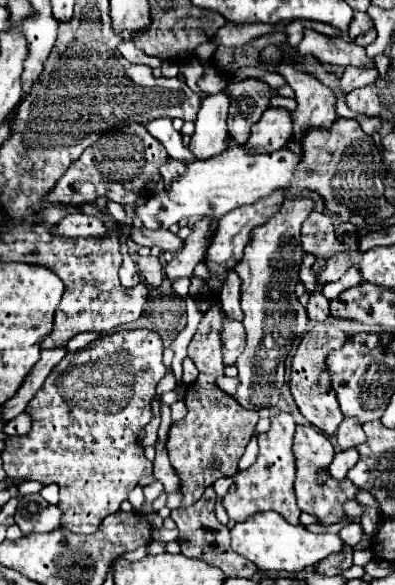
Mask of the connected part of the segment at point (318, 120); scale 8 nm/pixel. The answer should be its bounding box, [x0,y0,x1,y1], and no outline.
[279,61,337,155]

